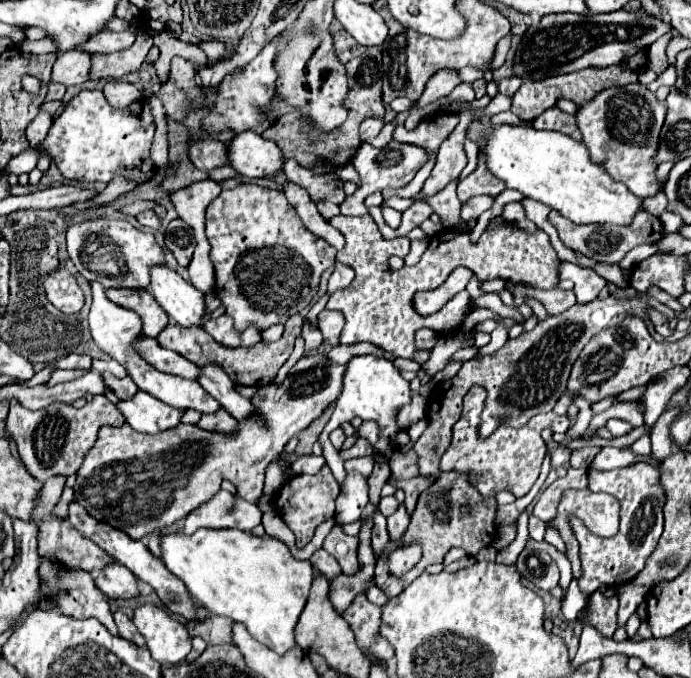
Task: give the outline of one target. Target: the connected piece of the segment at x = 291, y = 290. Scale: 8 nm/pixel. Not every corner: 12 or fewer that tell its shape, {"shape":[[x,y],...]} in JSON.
{"shape":[[282,192],[208,204],[214,292],[236,330],[316,296],[336,248]]}

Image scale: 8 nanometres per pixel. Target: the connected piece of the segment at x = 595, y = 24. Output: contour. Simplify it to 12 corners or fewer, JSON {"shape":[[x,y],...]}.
{"shape":[[644,8],[550,14],[526,30],[514,74],[612,66],[672,32]]}

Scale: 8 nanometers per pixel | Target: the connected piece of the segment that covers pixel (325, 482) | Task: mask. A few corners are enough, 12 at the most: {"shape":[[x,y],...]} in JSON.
{"shape":[[328,466],[288,480],[276,508],[304,548],[334,516],[338,482]]}

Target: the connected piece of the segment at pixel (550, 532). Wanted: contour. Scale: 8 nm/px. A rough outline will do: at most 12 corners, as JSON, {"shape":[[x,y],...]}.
{"shape":[[554,528],[546,530],[544,540],[552,544],[560,554],[566,552],[566,546]]}

